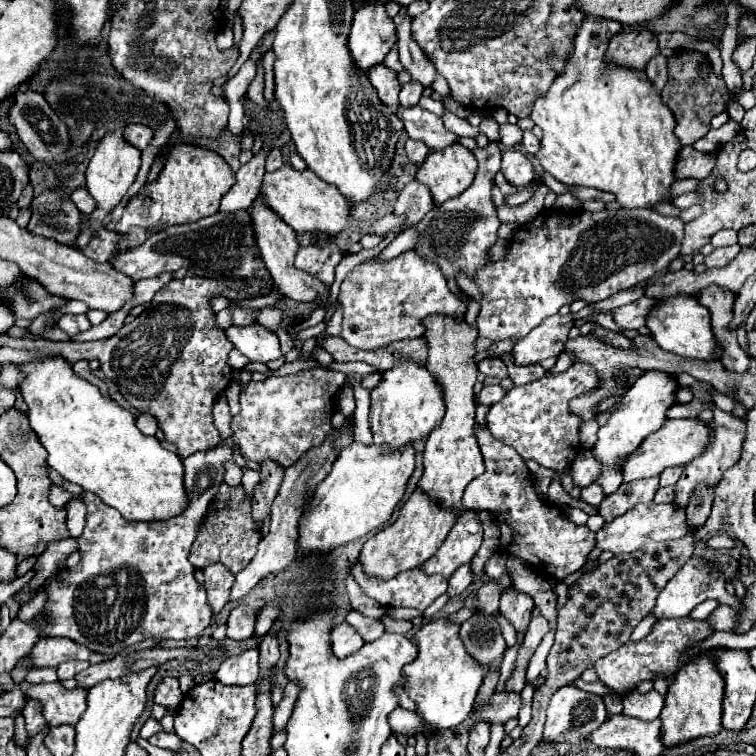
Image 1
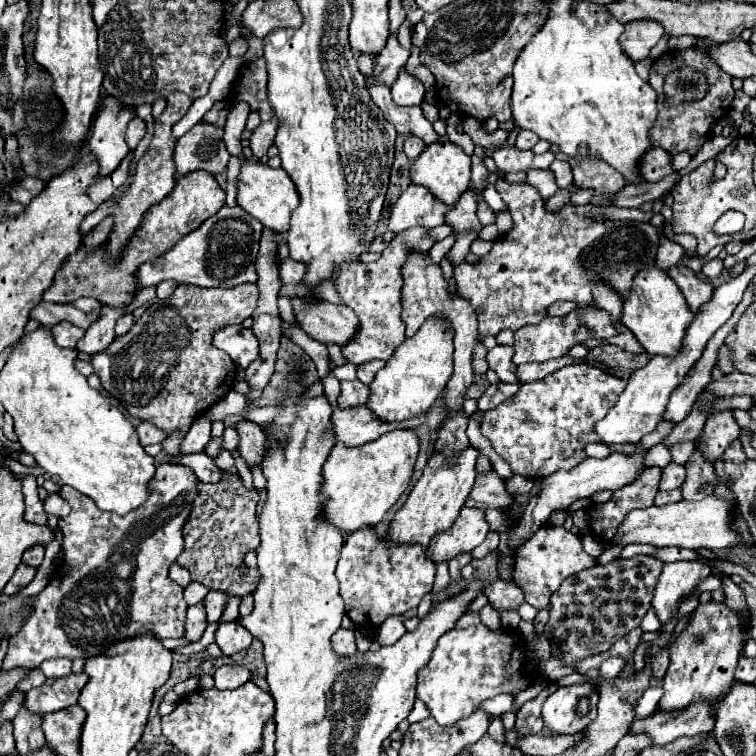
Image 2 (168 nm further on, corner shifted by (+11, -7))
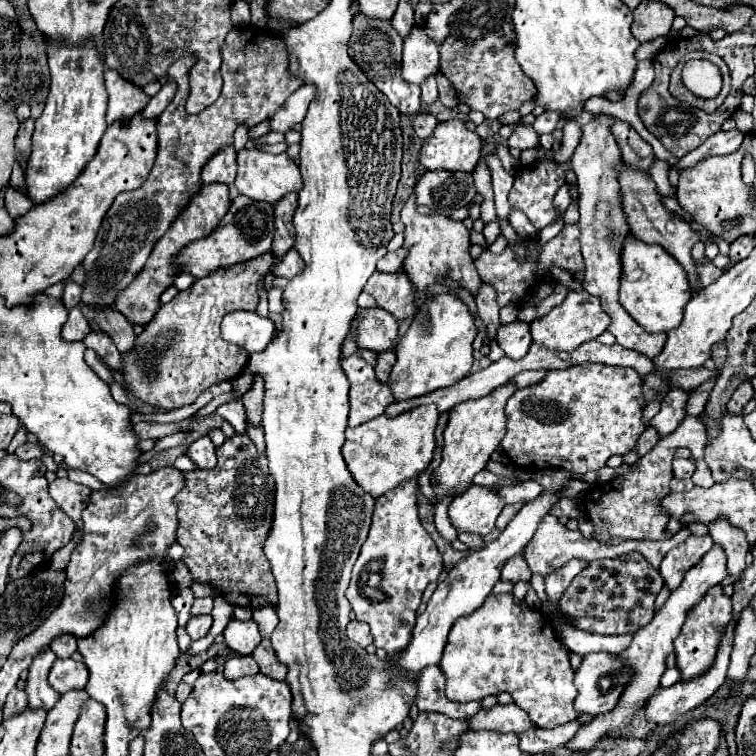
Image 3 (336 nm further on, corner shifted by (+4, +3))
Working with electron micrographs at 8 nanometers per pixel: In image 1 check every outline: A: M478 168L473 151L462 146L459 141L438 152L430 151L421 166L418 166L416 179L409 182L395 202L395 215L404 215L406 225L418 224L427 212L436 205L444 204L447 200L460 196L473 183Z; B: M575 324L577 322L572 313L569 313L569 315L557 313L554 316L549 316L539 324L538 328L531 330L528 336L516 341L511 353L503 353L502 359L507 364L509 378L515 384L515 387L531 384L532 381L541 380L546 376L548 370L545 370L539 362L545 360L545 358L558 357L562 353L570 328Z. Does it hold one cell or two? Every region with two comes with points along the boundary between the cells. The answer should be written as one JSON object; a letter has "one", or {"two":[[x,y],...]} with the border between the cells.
{"A":{"two":[[415,179],[428,187],[435,205]]},"B":{"two":[[510,353],[509,355],[516,364],[529,365],[531,363],[538,363]]}}

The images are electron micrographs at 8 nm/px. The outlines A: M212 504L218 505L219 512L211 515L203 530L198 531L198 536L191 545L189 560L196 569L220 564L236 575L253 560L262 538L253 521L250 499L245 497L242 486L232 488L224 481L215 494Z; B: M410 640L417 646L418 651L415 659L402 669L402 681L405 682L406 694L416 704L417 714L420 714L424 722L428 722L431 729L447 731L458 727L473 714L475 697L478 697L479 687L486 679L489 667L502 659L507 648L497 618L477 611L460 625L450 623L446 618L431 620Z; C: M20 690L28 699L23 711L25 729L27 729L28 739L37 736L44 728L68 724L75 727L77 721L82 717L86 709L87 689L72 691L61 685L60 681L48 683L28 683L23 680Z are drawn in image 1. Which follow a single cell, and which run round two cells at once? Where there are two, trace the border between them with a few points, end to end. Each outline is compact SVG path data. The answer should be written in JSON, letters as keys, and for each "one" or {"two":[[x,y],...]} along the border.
{"A":"one","B":{"two":[[460,625],[458,637],[465,650],[479,664],[489,666]]},"C":{"two":[[28,699],[35,699],[40,704],[42,716],[48,726]]}}

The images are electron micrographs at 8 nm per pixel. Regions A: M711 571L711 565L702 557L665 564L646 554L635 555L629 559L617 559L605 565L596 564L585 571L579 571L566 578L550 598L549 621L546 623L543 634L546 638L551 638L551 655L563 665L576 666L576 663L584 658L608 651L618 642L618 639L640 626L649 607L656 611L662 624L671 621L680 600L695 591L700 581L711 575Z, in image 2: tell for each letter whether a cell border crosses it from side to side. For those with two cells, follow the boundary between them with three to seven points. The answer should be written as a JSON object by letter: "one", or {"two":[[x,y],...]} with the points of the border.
{"A":{"two":[[664,563],[653,589],[651,606]]}}

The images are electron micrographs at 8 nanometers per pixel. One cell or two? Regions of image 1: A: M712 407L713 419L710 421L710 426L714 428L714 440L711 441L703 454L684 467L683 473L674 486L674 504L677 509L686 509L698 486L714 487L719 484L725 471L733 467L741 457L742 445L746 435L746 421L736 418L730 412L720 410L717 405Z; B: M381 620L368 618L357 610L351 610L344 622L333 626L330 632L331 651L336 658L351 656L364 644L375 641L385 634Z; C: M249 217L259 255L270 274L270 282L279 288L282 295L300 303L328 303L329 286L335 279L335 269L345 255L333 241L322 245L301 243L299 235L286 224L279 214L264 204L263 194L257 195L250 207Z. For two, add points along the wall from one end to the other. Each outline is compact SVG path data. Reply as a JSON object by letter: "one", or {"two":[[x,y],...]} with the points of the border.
{"A":"one","B":{"two":[[344,622],[346,621],[350,624],[366,642]]},"C":{"two":[[301,243],[295,252],[293,265],[315,277],[328,288]]}}

